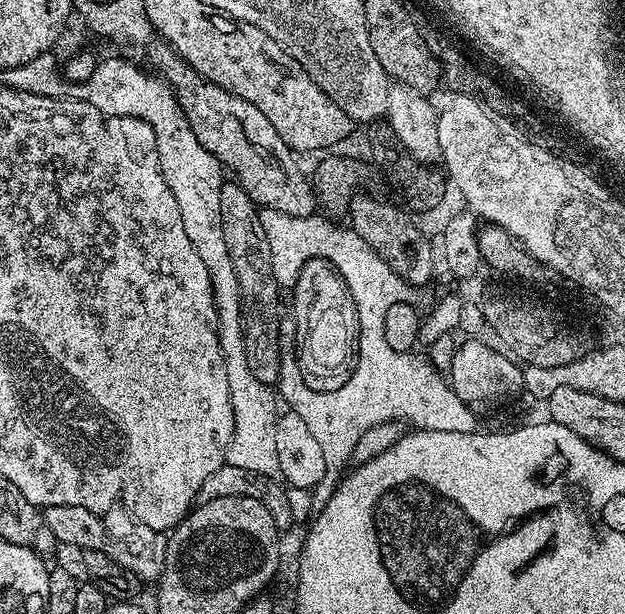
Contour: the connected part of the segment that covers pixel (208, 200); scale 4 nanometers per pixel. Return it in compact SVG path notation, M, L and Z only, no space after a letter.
M107 59L104 63L102 60L87 82L74 88L73 95L101 109L106 115L137 117L145 120L153 129L157 137L159 168L165 177L165 185L173 189L177 209L181 209L181 221L185 221L185 233L189 233L193 249L197 249L201 261L205 261L205 269L209 269L213 285L225 377L229 377L229 401L233 401L233 437L226 462L237 465L237 469L249 469L249 473L254 475L275 479L279 475L277 421L281 407L276 392L268 384L257 381L257 377L253 377L249 370L249 361L245 361L237 273L233 273L233 261L229 261L229 248L225 246L225 233L221 233L221 185L225 182L225 168L218 157L209 153L201 141L197 141L193 129L189 129L183 107L171 88L158 74L147 71L142 71L137 64L127 59Z

